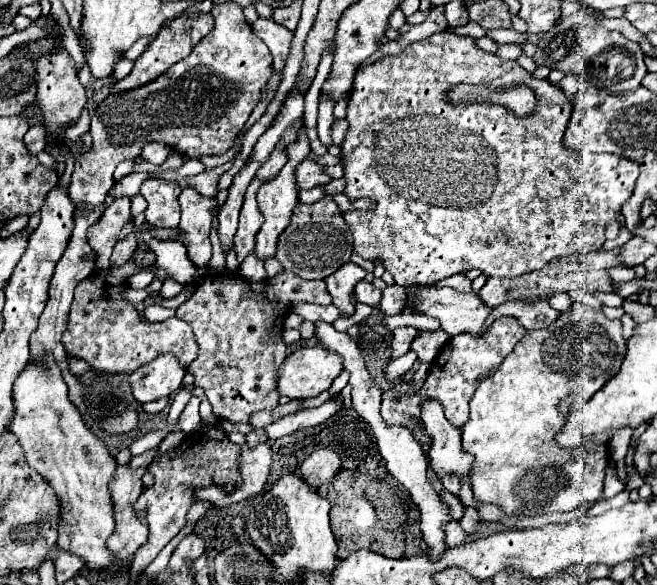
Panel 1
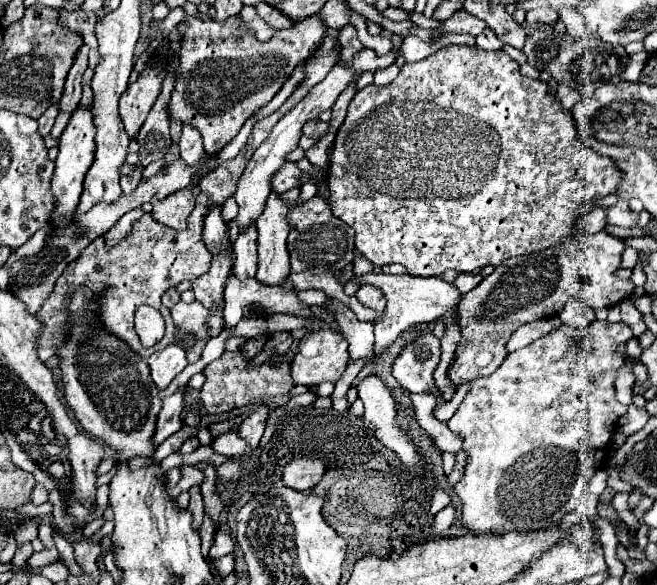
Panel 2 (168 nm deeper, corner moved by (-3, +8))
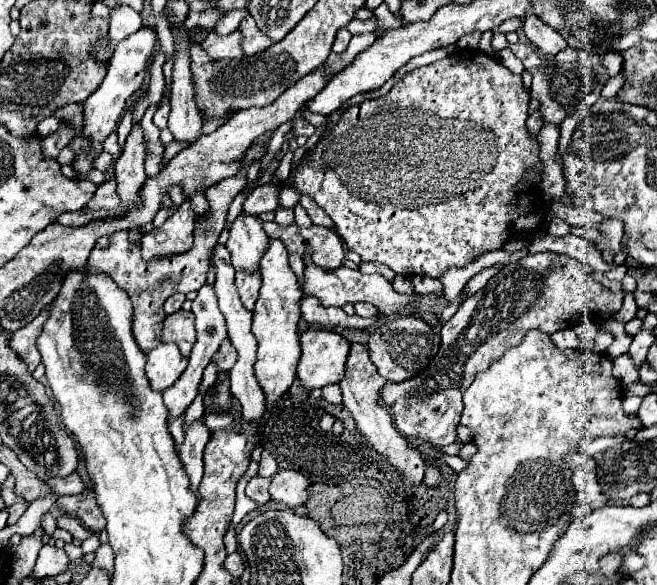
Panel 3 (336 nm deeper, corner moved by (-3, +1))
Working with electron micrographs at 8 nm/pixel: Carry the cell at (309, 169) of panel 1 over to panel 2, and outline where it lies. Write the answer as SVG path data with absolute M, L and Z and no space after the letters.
M289 161L277 171L277 175L273 175L271 181L273 181L273 191L285 193L285 191L301 185L301 169L297 167L295 161Z

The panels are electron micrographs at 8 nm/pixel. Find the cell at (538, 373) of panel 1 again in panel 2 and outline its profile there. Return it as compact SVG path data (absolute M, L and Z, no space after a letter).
M593 321L585 331L569 327L569 325L559 325L557 329L553 329L551 333L539 337L537 341L533 341L531 345L527 345L525 349L517 349L513 353L509 353L505 357L505 361L501 363L501 367L489 375L489 377L481 377L477 381L473 381L471 391L467 393L467 397L463 399L461 407L457 409L457 413L447 421L447 427L457 433L463 439L463 451L469 455L467 457L467 467L465 467L465 475L461 477L461 481L455 485L457 497L461 499L461 517L463 517L463 525L473 531L473 533L507 533L507 531L535 531L535 529L545 529L549 527L547 523L557 523L563 519L565 513L569 513L575 505L579 505L581 497L587 493L587 483L589 479L603 467L609 445L611 445L611 437L617 429L617 421L621 415L627 413L627 407L621 405L615 399L615 371L623 365L623 357L617 355L615 347L621 345L623 341L627 341L629 337L633 337L633 331L625 325L625 323L609 323L609 321Z

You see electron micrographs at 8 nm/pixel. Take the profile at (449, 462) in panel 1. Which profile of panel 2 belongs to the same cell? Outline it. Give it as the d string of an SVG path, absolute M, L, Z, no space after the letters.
M425 333L415 343L409 343L395 359L393 377L407 391L435 395L437 407L441 407L445 405L445 399L441 397L433 379L433 371L439 363L439 357L439 339L435 339L433 333Z

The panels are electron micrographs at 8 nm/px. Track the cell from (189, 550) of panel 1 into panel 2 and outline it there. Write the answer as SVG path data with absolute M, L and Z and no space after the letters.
M191 487L191 501L189 501L189 511L193 515L193 527L199 531L201 529L201 523L203 523L203 497L201 497L201 491L199 487Z

